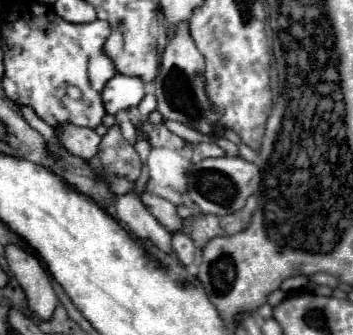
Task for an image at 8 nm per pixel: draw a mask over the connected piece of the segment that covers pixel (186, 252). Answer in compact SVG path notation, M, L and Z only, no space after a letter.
M174 233L172 235L172 249L184 265L192 265L196 255L198 255L198 247L196 247L194 239L186 233Z

